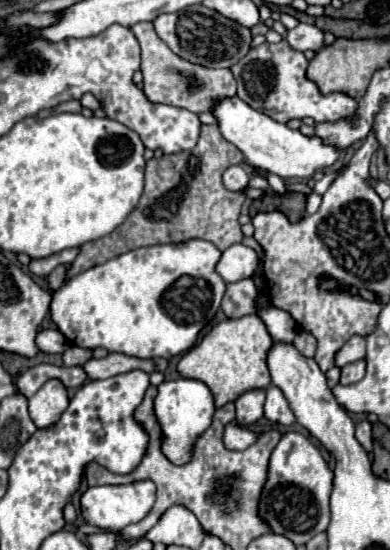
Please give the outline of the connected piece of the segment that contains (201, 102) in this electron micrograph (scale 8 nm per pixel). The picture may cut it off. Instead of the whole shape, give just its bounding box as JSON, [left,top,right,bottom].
[130,22,236,114]

